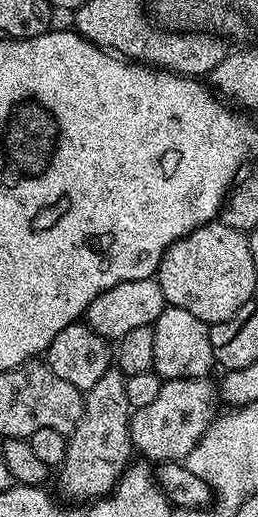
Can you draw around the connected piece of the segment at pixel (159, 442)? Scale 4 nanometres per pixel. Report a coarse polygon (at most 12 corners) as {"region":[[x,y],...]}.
{"region":[[206,377],[165,379],[133,410],[132,446],[187,460],[218,417]]}

